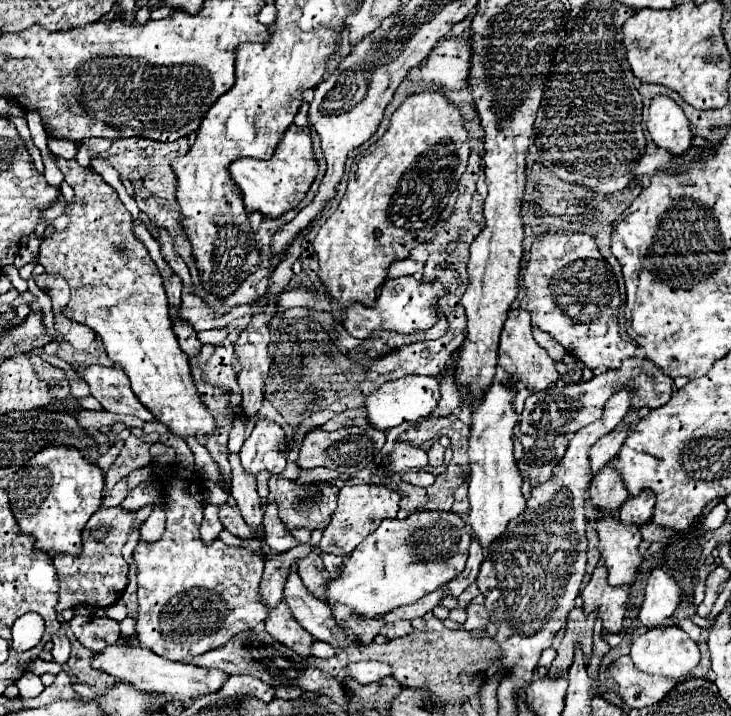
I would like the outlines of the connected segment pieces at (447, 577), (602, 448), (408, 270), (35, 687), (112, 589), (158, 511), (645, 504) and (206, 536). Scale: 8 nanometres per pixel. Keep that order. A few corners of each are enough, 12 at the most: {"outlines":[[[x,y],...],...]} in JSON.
{"outlines":[[[454,512],[384,520],[326,584],[378,620],[456,578]],[[618,424],[588,452],[590,472],[604,468],[622,448],[628,426]],[[414,260],[392,264],[386,280],[414,276],[422,272],[422,264]],[[32,672],[16,682],[22,698],[36,698],[44,684]],[[100,506],[82,554],[54,556],[58,612],[106,608],[128,584],[136,512]],[[156,502],[150,518],[140,528],[142,542],[156,542],[164,532],[166,512]],[[644,490],[620,506],[624,524],[646,524],[654,496]],[[208,504],[204,510],[200,538],[212,544],[222,524],[218,506]]]}

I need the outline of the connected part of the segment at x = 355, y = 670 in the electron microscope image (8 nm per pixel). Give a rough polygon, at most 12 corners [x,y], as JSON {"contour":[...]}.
{"contour":[[352,662],[344,674],[360,684],[392,676],[384,662]]}

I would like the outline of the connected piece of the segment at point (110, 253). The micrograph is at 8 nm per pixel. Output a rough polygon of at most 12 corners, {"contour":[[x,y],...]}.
{"contour":[[74,188],[38,262],[64,276],[138,400],[176,436],[214,432],[164,280],[116,190]]}

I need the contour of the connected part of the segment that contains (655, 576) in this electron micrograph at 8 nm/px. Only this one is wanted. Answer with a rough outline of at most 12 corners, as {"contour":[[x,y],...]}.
{"contour":[[660,568],[650,572],[640,606],[646,628],[666,622],[682,590]]}

